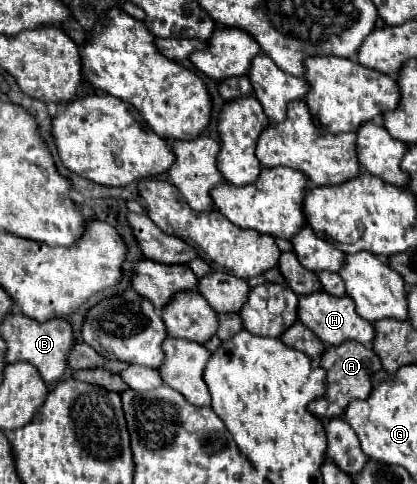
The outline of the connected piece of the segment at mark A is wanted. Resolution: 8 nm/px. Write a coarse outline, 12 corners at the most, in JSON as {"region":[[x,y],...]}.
{"region":[[359,342],[327,348],[321,368],[327,402],[309,404],[321,420],[341,418],[349,402],[369,398],[383,370]]}

